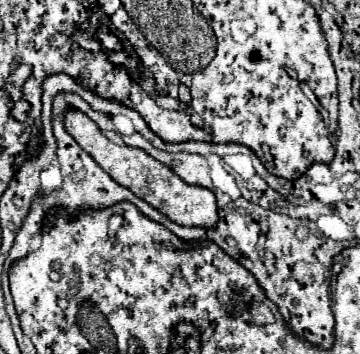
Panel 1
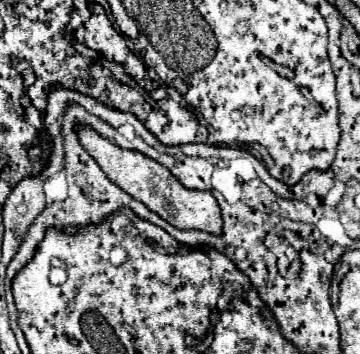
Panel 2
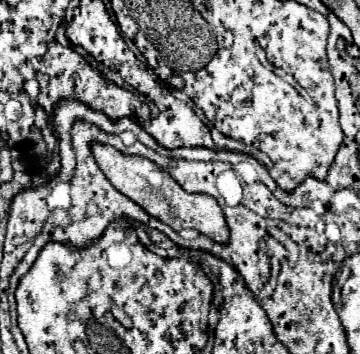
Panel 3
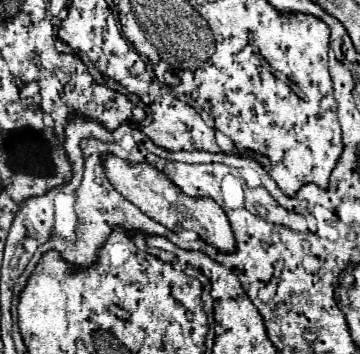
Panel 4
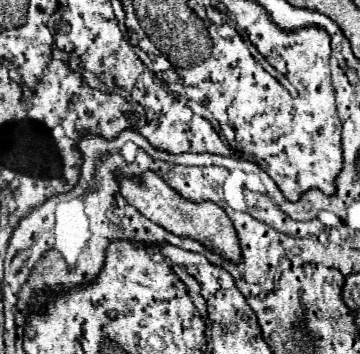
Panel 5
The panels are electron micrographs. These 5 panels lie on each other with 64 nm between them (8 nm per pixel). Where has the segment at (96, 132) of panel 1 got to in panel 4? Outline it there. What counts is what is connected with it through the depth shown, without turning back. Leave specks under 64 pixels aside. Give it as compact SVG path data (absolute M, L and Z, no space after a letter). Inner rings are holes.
M108 154L102 162L104 174L110 180L110 184L124 196L128 198L134 206L138 206L144 214L148 214L152 220L164 224L172 232L180 232L182 228L194 230L200 234L202 240L208 244L216 246L222 252L234 252L234 234L230 228L230 222L224 214L224 210L212 200L212 198L192 198L186 196L174 182L170 182L158 168L152 164L140 162L132 164L128 160L122 160L118 156Z

